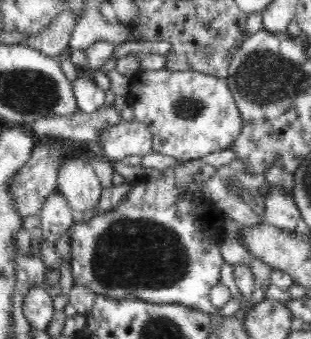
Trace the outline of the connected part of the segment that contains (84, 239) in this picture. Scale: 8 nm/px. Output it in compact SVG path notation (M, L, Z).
M201 159L186 161L162 171L164 176L160 179L146 177L112 210L97 213L88 222L74 222L68 228L74 284L87 286L95 293L115 299L137 298L160 304L180 303L213 316L236 314L242 306L235 297L231 297L220 308L210 302L210 290L220 283L220 268L225 264L220 246L225 235L226 218L212 201L204 197L201 183L215 176L216 170Z

